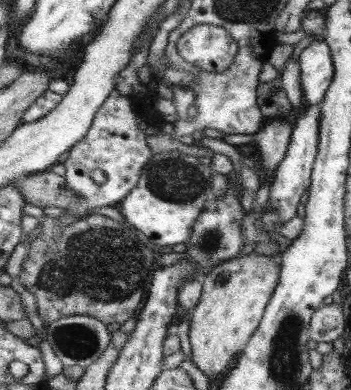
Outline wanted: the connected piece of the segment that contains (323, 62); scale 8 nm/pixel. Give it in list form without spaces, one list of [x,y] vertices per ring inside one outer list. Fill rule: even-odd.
[[[322,40],[309,43],[298,55],[300,86],[307,105],[319,104],[332,83],[335,67],[328,44]]]

